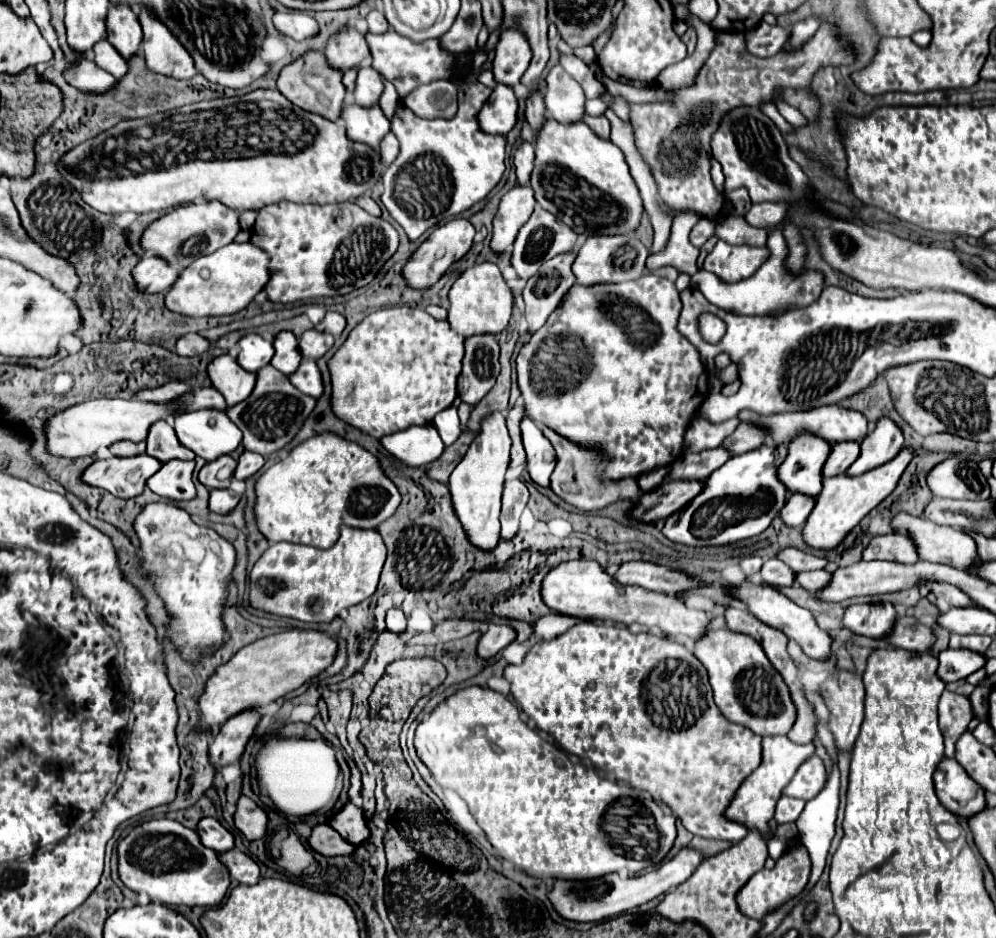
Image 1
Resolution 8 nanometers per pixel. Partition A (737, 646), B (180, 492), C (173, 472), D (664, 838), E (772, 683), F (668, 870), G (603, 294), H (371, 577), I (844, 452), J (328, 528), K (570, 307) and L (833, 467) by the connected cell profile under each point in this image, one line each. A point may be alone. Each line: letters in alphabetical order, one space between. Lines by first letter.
A E
B C
D
F
G K
H
I L
J

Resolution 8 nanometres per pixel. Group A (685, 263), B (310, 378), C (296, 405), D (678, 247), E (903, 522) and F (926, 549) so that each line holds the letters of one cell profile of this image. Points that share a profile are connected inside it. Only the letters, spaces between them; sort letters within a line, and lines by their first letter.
A D
B
C
E F

